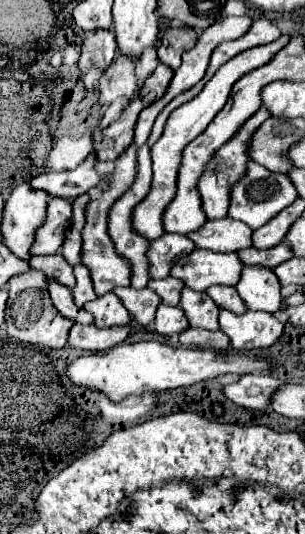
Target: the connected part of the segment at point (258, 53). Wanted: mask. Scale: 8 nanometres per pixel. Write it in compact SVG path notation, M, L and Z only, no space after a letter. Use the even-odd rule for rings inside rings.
M281 35L277 41L255 47L255 49L247 49L245 53L235 55L231 61L227 61L223 67L219 67L219 71L215 73L215 77L205 85L205 91L201 91L195 99L191 99L189 103L185 103L183 107L177 107L177 111L171 113L171 117L167 119L165 131L161 135L161 139L151 147L151 157L153 157L153 183L151 183L151 191L149 195L135 207L133 211L133 229L147 237L147 239L159 239L165 229L161 227L161 215L165 213L165 207L173 201L173 195L177 195L177 167L181 163L181 155L185 151L185 147L197 137L201 135L201 131L205 131L205 127L215 119L215 115L221 111L221 107L225 107L229 95L231 95L231 87L235 81L239 81L245 73L265 65L267 61L273 59L275 53L279 53L285 45L289 43L289 35Z

